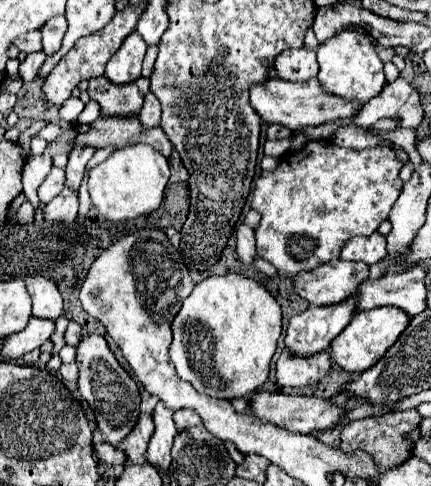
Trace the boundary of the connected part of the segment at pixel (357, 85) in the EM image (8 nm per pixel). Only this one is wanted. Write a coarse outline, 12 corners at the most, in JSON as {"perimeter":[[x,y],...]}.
{"perimeter":[[343,30],[317,48],[321,86],[369,102],[383,86],[371,38]]}

